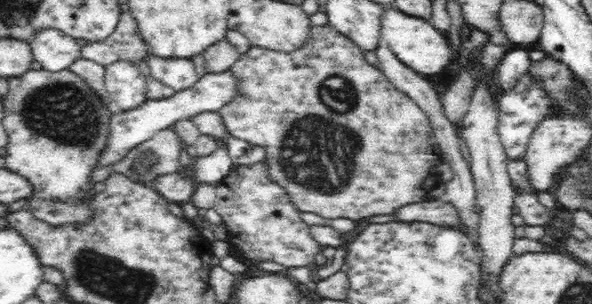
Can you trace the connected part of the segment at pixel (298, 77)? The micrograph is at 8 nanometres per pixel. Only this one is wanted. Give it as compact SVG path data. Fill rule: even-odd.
M329 22L320 26L311 24L305 41L292 50L270 50L268 47L252 43L248 49L237 55L236 62L228 70L229 76L233 78L233 96L219 110L231 136L250 142L252 146L264 148L266 152L264 163L268 164L266 178L285 191L289 202L292 202L300 212L312 212L326 220L347 218L355 222L381 214L390 214L395 208L426 201L431 192L443 184L438 170L439 160L443 155L435 139L430 115L411 95L400 90L376 63L369 62L362 51L363 49L347 34L342 34Z

